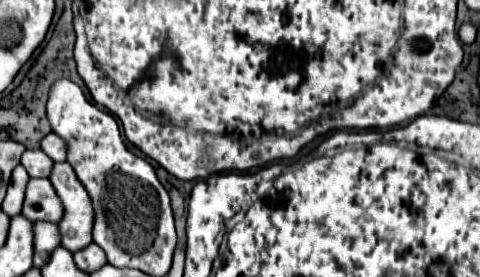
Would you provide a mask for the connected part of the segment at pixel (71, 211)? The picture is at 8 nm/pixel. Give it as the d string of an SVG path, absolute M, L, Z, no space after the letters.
M68 162L54 164L50 180L64 204L64 218L58 224L62 232L62 246L70 252L78 252L92 242L94 208L90 196Z

